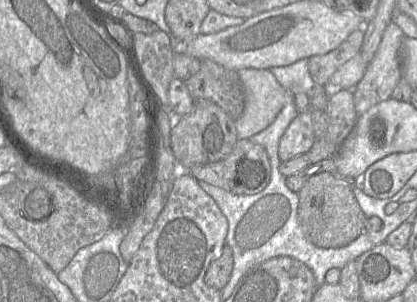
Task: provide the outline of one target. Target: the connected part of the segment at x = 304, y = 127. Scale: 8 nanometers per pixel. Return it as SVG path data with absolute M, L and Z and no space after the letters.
M311 111L299 113L281 137L278 152L280 161L286 162L307 154L315 140Z

